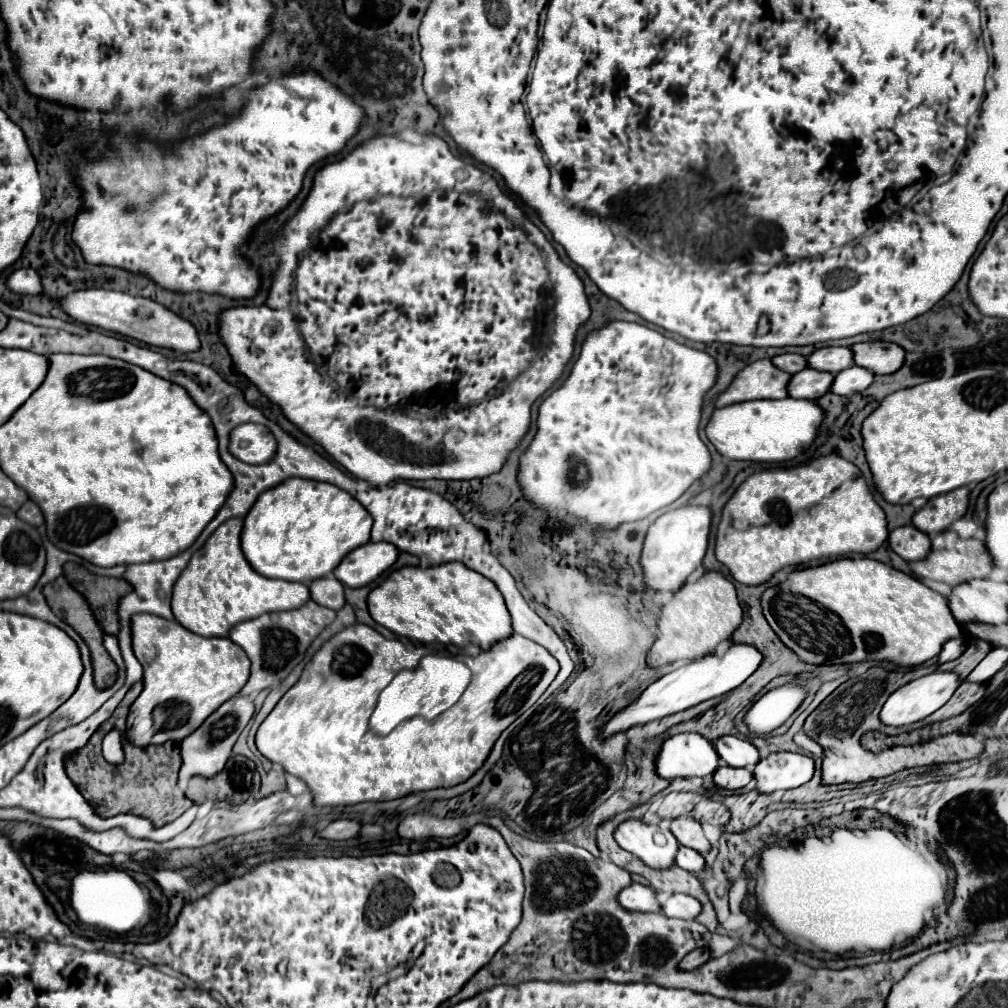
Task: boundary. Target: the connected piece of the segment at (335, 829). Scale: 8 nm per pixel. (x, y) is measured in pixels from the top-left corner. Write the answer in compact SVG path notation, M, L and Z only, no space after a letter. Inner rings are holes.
M340 819L330 823L324 831L320 831L320 837L334 839L334 841L346 841L360 833L360 823L354 819Z

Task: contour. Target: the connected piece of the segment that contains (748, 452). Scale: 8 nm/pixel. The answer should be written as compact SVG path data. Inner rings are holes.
M786 397L780 401L744 401L740 405L716 409L706 425L706 435L726 459L780 463L798 457L804 447L810 447L824 419L826 411L810 399Z

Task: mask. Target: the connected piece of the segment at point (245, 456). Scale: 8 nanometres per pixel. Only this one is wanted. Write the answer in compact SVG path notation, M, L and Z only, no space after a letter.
M248 423L248 425L240 425L232 431L230 451L240 461L266 463L276 455L278 443L266 425Z

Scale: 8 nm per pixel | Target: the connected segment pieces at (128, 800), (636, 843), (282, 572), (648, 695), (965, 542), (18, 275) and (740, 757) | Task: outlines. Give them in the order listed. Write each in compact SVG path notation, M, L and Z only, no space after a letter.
M136 683L130 687L114 715L92 735L88 745L76 753L74 757L66 759L66 771L68 777L76 783L80 793L88 799L88 803L102 815L102 817L114 817L120 813L134 813L140 817L150 819L156 827L168 825L174 819L178 819L184 811L188 811L194 803L178 789L178 771L180 771L180 749L174 743L164 743L164 745L154 745L154 747L134 747L130 741L124 739L124 753L126 759L122 765L112 765L102 757L100 743L104 735L110 729L124 731L126 729L126 717L128 709L134 703L134 699L140 695L142 683Z
M624 821L614 833L618 845L636 855L652 869L670 869L676 865L678 841L670 831L642 821Z
M288 479L264 491L252 505L242 529L242 551L254 571L270 579L310 583L330 575L356 547L370 541L370 513L332 483Z
M732 643L722 655L704 655L692 663L686 663L682 667L678 667L676 671L660 677L658 681L654 681L638 699L636 703L632 703L628 709L624 709L624 713L618 713L612 721L608 721L608 725L604 725L602 729L602 735L608 737L612 733L618 733L618 731L626 731L634 725L644 725L644 723L650 723L654 719L662 719L666 715L672 715L672 713L678 713L678 711L684 711L684 709L690 709L706 699L712 699L712 697L720 697L736 687L740 687L756 669L758 665L762 663L762 653L752 647L752 645L740 645L740 643Z
M944 531L932 537L932 551L926 559L918 561L912 565L914 573L924 577L924 579L934 579L934 581L942 581L948 583L950 587L956 587L964 581L976 579L976 577L988 577L994 569L994 561L992 555L988 553L986 545L978 539L962 539L958 533L954 531Z
M16 269L6 277L6 287L12 293L18 295L28 295L28 297L42 297L44 287L34 269Z
M728 735L728 737L720 737L714 745L716 751L720 753L720 759L730 767L754 769L754 765L760 761L760 751L746 739Z

